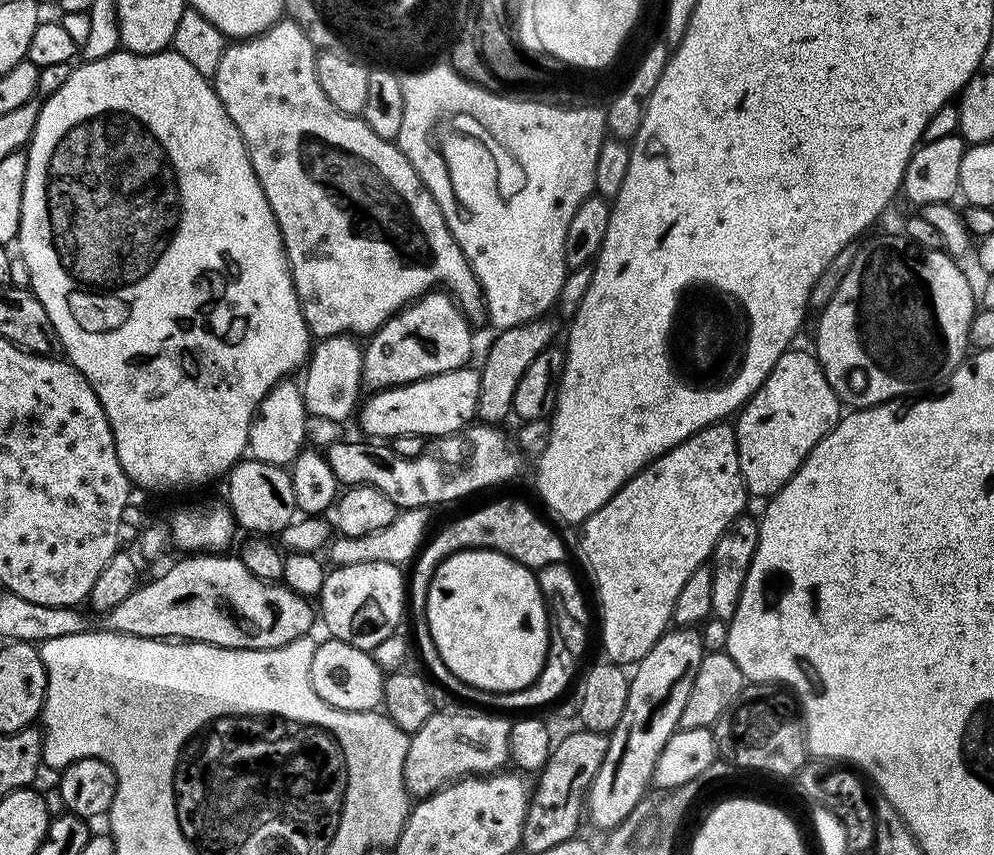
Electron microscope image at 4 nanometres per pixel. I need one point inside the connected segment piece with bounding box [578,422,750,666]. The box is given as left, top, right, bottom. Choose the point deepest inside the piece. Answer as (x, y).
(663, 523)

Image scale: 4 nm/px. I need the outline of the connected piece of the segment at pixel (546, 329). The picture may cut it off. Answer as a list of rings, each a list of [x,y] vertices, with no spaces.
[[[548,318],[531,320],[513,328],[503,329],[490,346],[484,366],[480,368],[480,384],[478,406],[476,407],[477,419],[487,425],[499,425],[507,415],[512,412],[514,390],[518,390],[518,378],[526,372],[526,366],[542,354],[542,350],[553,343],[556,328]]]

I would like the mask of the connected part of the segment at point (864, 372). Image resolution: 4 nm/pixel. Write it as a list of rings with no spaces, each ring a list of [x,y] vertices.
[[[900,234],[867,240],[857,247],[854,262],[846,270],[842,286],[838,286],[838,294],[830,298],[816,324],[814,355],[841,405],[852,410],[908,398],[931,389],[928,387],[939,380],[947,381],[966,358],[970,326],[978,311],[977,293],[974,288],[972,292],[967,274],[947,252],[940,248],[919,248]]]

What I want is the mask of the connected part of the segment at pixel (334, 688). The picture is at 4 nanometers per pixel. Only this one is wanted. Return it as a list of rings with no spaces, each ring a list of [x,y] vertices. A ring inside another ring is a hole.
[[[335,638],[321,639],[314,650],[314,662],[310,662],[310,682],[314,686],[314,694],[322,698],[330,706],[347,712],[375,712],[381,707],[384,699],[385,669],[376,665],[372,652],[363,652],[358,646],[350,646],[350,642],[342,642]]]

